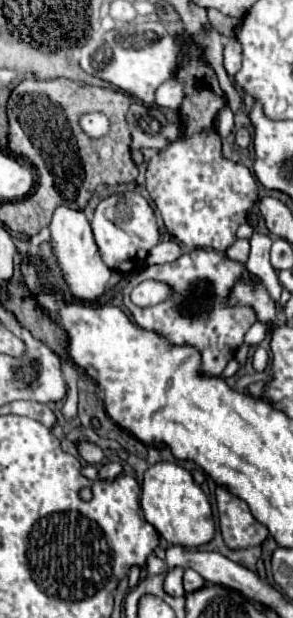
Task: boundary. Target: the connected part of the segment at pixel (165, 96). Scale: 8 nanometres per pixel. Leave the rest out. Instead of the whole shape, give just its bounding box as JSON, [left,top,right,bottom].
[155,80,183,110]

